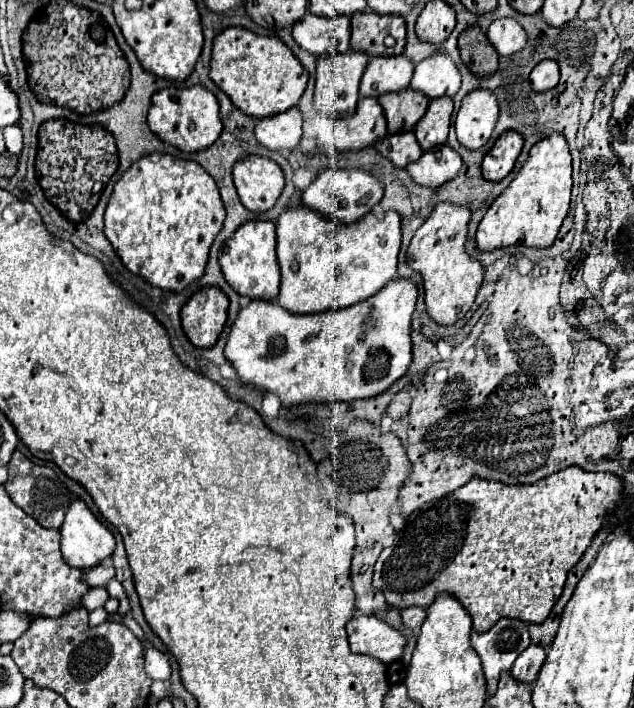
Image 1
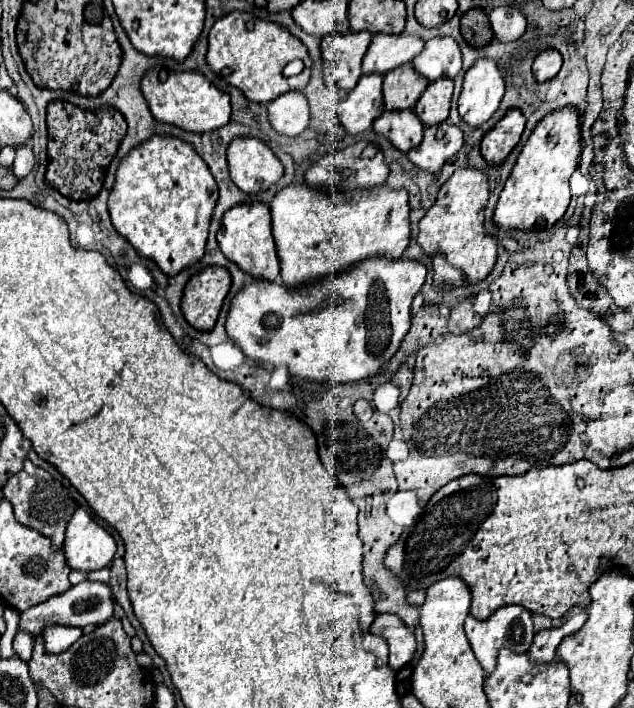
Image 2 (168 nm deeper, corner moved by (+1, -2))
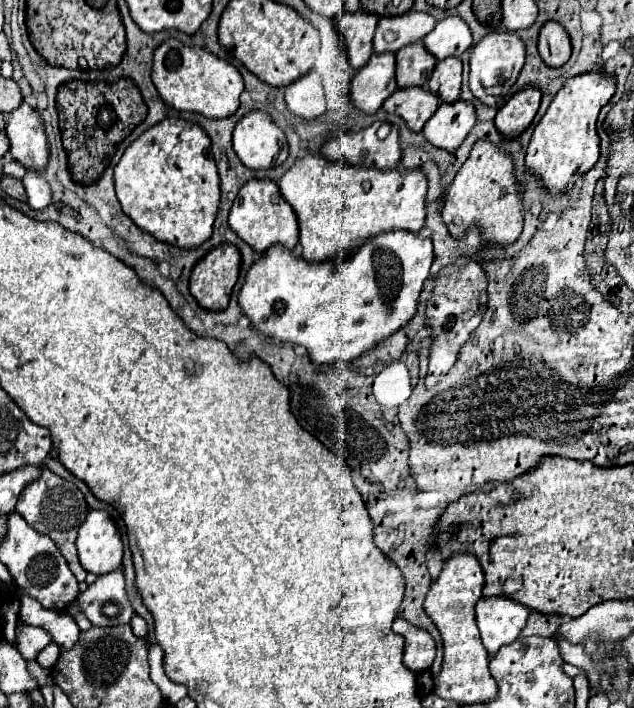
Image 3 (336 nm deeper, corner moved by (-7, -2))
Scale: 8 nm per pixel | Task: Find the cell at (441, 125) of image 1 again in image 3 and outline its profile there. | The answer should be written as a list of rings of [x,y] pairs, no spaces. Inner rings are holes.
[[[446,58],[436,64],[430,76],[430,92],[438,96],[440,102],[456,102],[460,98],[462,82],[462,62],[458,58]]]

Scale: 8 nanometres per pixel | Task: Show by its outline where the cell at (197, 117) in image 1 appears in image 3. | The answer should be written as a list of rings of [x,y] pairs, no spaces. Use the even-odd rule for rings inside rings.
[[[166,40],[154,50],[152,82],[164,104],[170,108],[178,112],[194,112],[210,120],[232,116],[240,106],[240,94],[244,90],[242,76],[232,64],[218,60],[204,48],[188,48],[178,40]]]

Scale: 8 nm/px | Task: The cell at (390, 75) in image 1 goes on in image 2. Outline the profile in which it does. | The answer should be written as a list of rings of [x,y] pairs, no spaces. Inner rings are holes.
[[[376,34],[372,36],[370,48],[362,60],[364,74],[386,74],[400,64],[414,60],[416,52],[424,48],[424,40],[418,34]]]

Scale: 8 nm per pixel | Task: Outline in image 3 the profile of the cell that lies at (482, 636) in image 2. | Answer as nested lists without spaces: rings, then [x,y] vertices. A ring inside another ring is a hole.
[[[508,596],[480,598],[476,604],[476,622],[488,654],[494,656],[500,646],[516,640],[524,630],[528,616],[530,610]]]

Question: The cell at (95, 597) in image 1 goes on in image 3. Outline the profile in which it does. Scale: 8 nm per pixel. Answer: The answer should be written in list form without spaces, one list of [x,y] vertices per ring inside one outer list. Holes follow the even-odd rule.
[[[122,570],[98,576],[88,590],[80,592],[76,604],[94,626],[120,626],[128,624],[134,616],[134,610],[126,598]]]

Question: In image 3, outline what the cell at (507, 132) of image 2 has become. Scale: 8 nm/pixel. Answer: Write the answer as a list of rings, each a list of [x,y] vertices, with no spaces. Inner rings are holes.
[[[524,88],[518,94],[514,94],[496,114],[496,128],[508,136],[508,140],[518,138],[534,120],[538,106],[540,106],[540,90],[536,88]]]

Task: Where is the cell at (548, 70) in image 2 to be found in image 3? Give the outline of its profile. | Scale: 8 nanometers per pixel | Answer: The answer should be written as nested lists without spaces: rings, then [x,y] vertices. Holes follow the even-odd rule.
[[[556,22],[544,24],[544,28],[540,30],[538,52],[544,60],[544,64],[548,64],[550,68],[564,66],[570,58],[570,38],[568,38],[566,30]]]

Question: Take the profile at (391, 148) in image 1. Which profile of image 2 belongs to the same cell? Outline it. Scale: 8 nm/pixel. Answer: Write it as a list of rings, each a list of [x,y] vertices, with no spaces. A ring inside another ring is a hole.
[[[386,110],[374,120],[374,130],[390,138],[398,150],[408,152],[420,144],[424,124],[414,110]]]

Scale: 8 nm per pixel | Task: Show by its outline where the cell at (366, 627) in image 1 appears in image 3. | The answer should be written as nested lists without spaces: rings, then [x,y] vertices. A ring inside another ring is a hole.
[[[396,618],[392,628],[404,636],[404,666],[412,672],[428,670],[436,656],[436,646],[432,646],[432,636],[426,630],[412,626],[404,618]]]

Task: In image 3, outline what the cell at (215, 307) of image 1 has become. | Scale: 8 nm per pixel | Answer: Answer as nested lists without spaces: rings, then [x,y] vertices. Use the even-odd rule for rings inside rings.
[[[220,246],[208,252],[192,270],[190,294],[204,310],[220,312],[228,306],[232,288],[240,272],[240,252],[236,246]]]

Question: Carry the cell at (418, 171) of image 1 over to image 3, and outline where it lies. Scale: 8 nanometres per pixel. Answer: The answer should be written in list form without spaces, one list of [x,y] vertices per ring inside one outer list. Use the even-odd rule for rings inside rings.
[[[456,100],[452,104],[440,104],[440,108],[424,126],[422,134],[432,146],[446,152],[454,152],[464,142],[474,124],[474,108],[464,100]]]

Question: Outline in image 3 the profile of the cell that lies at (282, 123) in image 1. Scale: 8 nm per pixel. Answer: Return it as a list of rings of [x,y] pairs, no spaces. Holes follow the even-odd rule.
[[[312,70],[308,72],[308,76],[302,76],[294,84],[286,86],[284,102],[294,116],[304,120],[314,120],[320,114],[324,114],[326,100],[324,100],[320,76]]]

